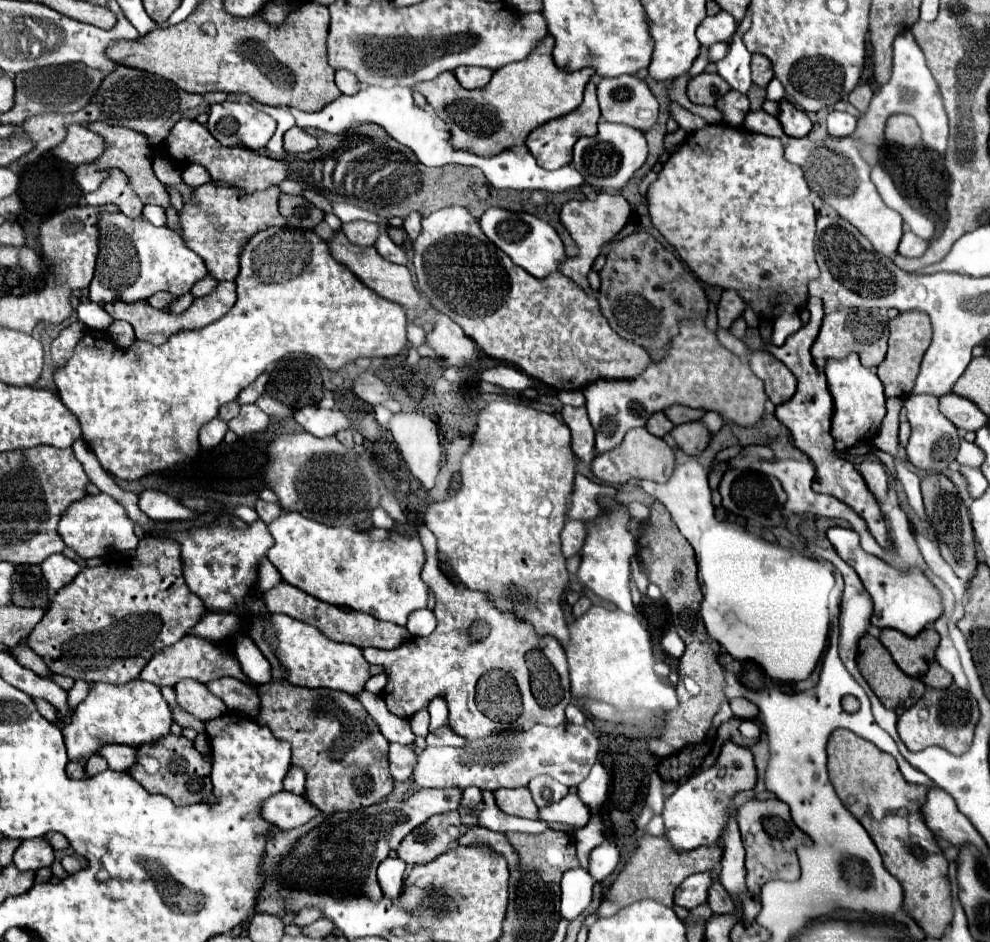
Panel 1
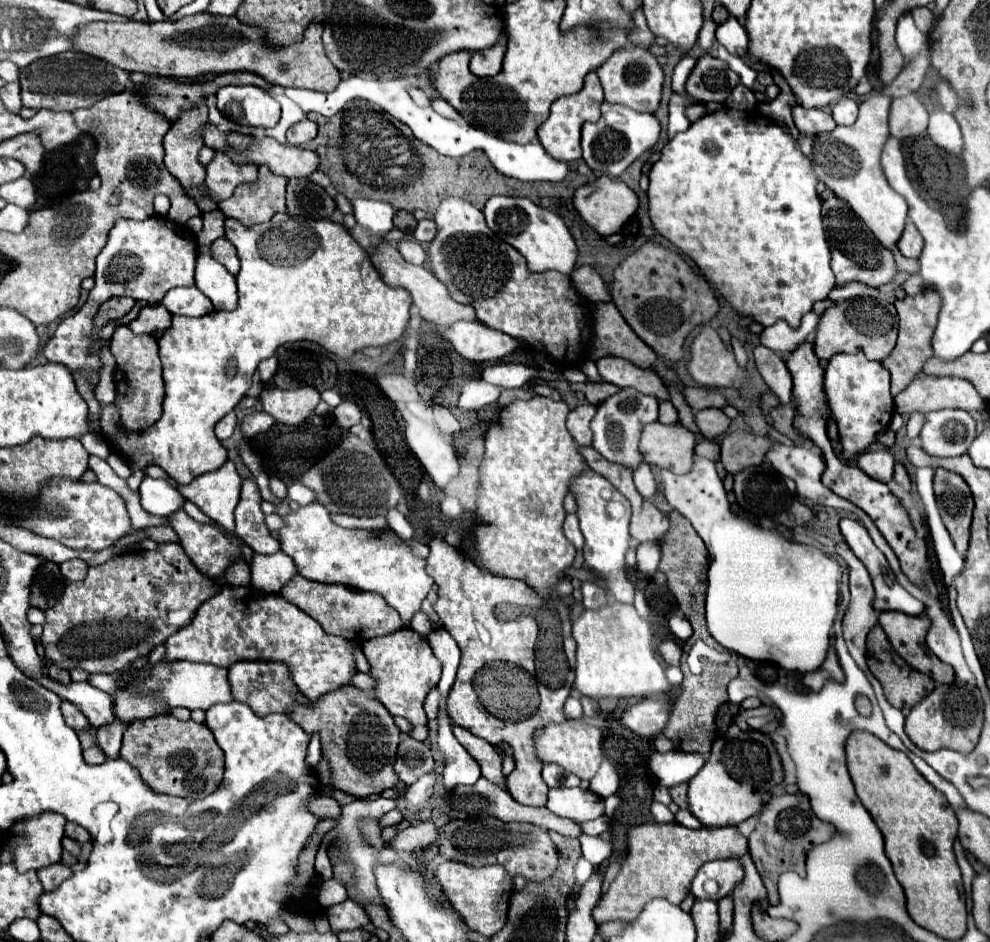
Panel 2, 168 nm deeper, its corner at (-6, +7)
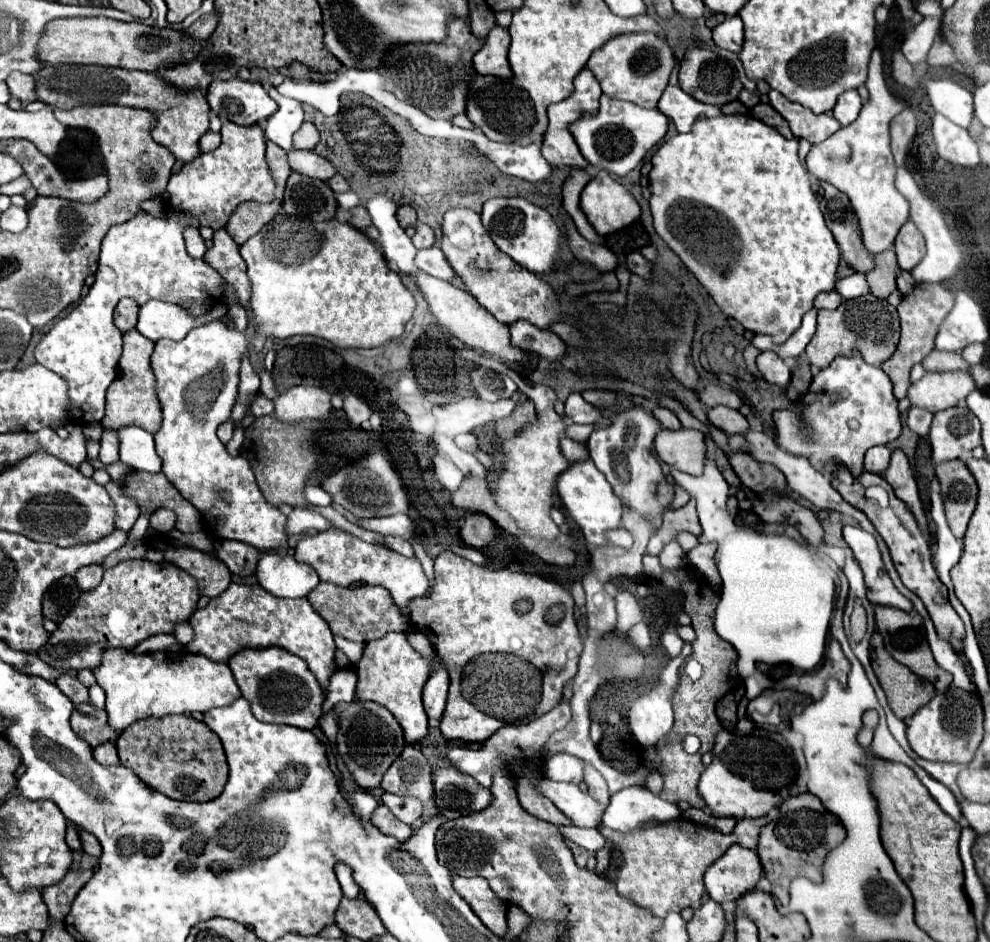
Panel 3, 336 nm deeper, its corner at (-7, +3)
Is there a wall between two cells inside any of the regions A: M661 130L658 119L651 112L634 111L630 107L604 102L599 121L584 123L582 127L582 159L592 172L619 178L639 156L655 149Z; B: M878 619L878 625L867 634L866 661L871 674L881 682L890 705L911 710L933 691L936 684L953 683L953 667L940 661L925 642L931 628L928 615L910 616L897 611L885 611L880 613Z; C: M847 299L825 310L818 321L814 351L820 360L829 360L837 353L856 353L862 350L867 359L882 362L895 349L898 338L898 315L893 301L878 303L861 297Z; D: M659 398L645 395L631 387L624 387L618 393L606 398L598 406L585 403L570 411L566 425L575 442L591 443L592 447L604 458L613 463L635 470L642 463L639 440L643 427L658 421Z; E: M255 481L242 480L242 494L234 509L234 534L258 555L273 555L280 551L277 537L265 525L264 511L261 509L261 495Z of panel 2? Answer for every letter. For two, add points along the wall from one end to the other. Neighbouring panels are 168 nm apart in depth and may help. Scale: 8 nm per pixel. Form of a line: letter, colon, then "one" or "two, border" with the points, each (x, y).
A: one
B: two, border (878, 625), (882, 628), (892, 648), (912, 668), (928, 674), (936, 683)
C: one
D: two, border (598, 406), (589, 425), (593, 440)
E: one

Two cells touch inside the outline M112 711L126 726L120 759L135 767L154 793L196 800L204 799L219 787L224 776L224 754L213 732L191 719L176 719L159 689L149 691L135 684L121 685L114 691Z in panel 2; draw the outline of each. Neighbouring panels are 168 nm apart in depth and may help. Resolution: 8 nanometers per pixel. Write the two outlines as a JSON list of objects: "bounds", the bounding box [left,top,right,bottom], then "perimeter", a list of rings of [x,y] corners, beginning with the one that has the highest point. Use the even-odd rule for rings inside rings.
[{"bounds":[112,684,170,726],"perimeter":[[[135,684],[121,685],[114,691],[112,711],[125,726],[134,721],[170,714],[170,708],[159,689],[149,691]]]},{"bounds":[119,714,224,800],"perimeter":[[[171,714],[134,721],[126,726],[119,756],[139,771],[154,793],[188,800],[207,797],[219,787],[224,776],[224,754],[213,732],[205,724],[191,719],[179,721]]]}]

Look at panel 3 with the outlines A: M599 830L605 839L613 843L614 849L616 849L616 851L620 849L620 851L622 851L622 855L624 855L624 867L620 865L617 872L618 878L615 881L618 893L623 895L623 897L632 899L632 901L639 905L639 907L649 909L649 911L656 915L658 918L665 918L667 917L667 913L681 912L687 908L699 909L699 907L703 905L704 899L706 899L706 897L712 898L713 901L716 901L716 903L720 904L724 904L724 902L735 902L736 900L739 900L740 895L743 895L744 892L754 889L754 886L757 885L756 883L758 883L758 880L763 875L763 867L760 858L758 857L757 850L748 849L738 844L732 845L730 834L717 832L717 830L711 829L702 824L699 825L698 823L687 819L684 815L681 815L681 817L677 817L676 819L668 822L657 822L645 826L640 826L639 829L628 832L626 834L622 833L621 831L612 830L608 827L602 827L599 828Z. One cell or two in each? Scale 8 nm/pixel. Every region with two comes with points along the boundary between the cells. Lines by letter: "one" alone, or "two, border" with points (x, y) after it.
A: two, border (732, 845), (704, 871), (703, 882), (706, 896)

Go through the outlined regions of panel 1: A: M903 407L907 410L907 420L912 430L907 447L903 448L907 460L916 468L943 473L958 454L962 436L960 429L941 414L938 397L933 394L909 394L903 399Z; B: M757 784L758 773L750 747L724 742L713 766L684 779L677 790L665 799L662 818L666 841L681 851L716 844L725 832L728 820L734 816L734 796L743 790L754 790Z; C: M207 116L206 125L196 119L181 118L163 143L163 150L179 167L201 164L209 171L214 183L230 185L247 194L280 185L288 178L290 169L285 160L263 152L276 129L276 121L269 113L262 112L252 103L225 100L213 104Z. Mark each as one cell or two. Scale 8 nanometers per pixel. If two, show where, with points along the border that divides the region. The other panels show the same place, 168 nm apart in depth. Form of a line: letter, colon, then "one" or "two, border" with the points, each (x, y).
A: one
B: one
C: two, border (206, 125), (208, 131), (222, 144), (244, 145), (251, 149), (262, 151)

